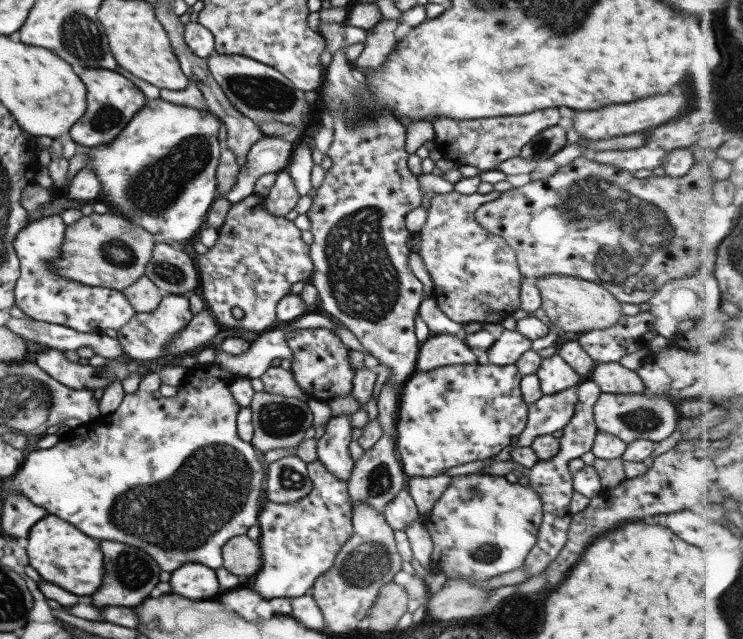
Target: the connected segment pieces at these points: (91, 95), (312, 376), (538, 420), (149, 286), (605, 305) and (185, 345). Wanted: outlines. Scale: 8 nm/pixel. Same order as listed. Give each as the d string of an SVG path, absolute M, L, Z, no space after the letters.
M82 68L78 72L78 76L82 78L82 82L88 88L88 110L82 116L82 120L78 120L78 124L74 124L74 128L70 128L71 139L77 145L86 147L110 144L110 141L114 140L126 128L126 124L134 118L136 112L147 103L148 98L128 78L120 76L117 70Z
M322 327L294 329L287 332L286 344L291 349L291 373L308 399L329 401L346 396L353 390L355 369L350 367L350 352L336 333Z
M578 384L556 394L543 394L542 398L530 403L525 429L516 437L515 443L509 444L496 454L496 459L498 461L511 460L512 448L531 446L536 437L562 430L574 414L575 404L578 402L577 389Z
M146 275L141 276L134 284L125 288L122 292L137 313L152 312L168 294L158 288Z
M549 275L532 280L540 289L541 308L561 333L590 332L614 326L622 314L622 303L600 284L565 275Z
M208 308L193 315L190 322L178 334L177 340L167 344L167 354L182 354L188 350L201 349L215 336L222 327L211 315Z

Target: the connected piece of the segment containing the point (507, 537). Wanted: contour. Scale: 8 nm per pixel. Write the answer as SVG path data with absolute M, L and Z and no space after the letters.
M480 473L454 476L452 477L452 484L444 490L444 494L440 496L440 500L434 504L430 514L425 517L426 530L428 530L428 534L430 534L430 538L433 541L433 553L431 558L432 570L443 572L447 576L447 579L467 578L467 580L478 580L478 582L480 582L480 580L490 580L491 578L494 578L494 576L504 574L504 572L510 572L510 570L514 570L515 568L520 568L523 566L531 548L534 548L534 545L537 543L538 530L541 527L542 521L542 500L540 500L538 492L532 490L529 485L522 486L518 483L510 484L505 477L484 475Z

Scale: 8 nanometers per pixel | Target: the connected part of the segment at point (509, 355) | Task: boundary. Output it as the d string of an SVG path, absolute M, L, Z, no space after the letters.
M504 329L501 336L487 350L489 363L495 365L509 365L530 350L532 341L521 332Z

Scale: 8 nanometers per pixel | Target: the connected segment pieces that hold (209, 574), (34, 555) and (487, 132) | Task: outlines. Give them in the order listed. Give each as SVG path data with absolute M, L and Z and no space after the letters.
M184 564L182 568L172 572L169 583L171 592L190 600L206 600L220 592L216 572L202 564Z
M56 516L42 518L28 534L28 556L30 566L48 582L74 592L78 596L90 596L94 594L102 584L104 574L104 556L100 552L100 546L86 534L82 534L78 528L68 524L66 520L60 520Z
M546 108L538 112L529 112L516 116L497 116L485 119L454 120L446 117L438 117L429 120L435 131L434 144L440 150L444 158L458 162L458 164L470 164L480 171L495 170L505 160L520 155L522 148L532 141L536 134L542 130L556 126L560 122L558 108Z

